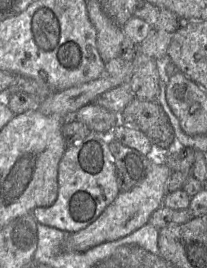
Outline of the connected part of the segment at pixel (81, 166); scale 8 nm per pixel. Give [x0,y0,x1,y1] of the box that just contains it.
[32,133,121,233]

